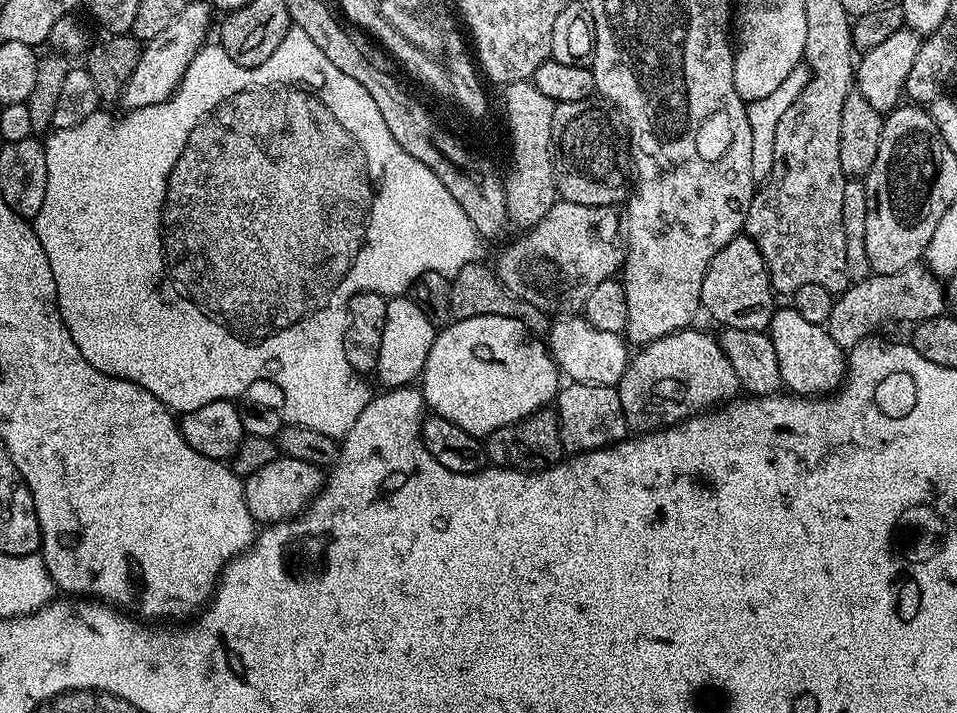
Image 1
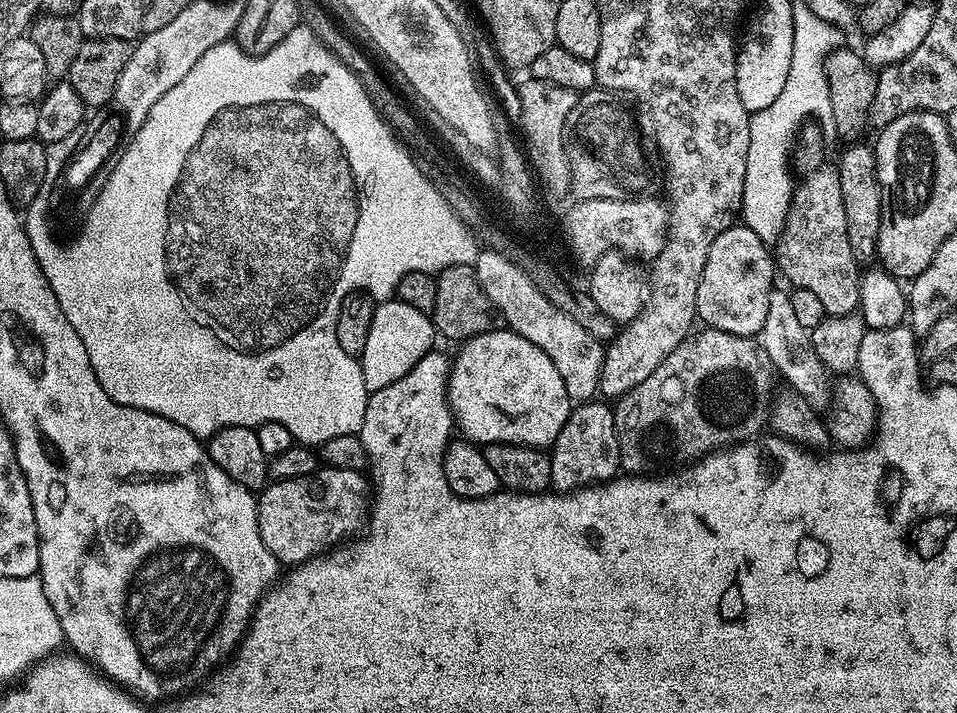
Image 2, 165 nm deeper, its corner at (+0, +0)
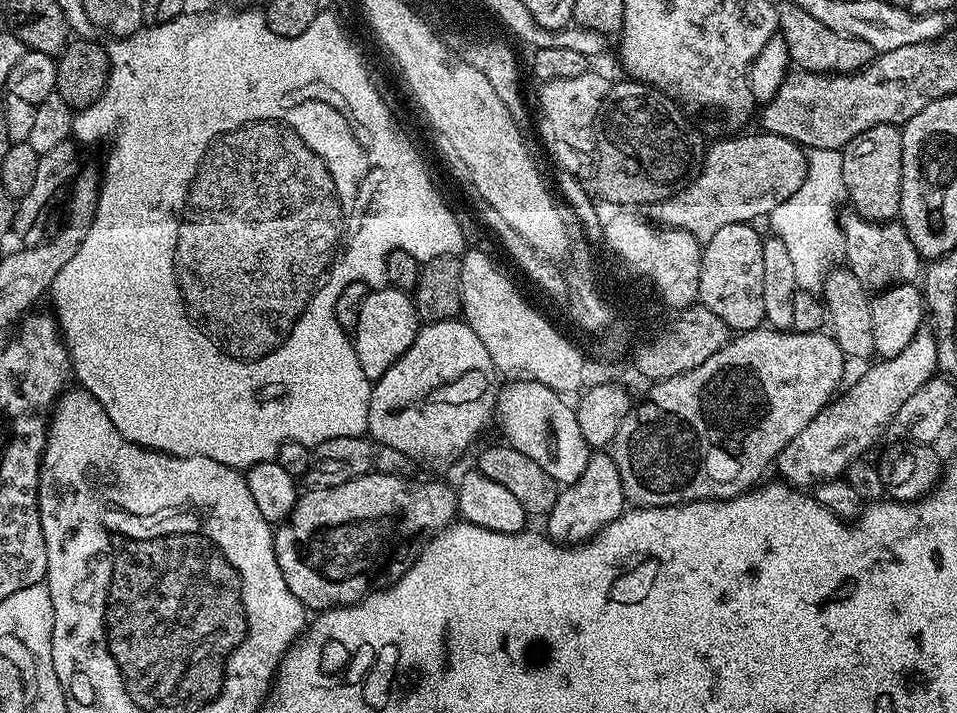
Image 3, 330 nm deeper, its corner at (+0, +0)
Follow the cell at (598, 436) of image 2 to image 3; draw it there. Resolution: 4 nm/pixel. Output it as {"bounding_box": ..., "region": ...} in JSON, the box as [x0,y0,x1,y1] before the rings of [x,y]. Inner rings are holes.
{"bounding_box":[546,450,626,546],"region":[[[604,450],[591,453],[578,482],[561,487],[556,494],[554,506],[546,517],[546,532],[551,539],[564,546],[575,546],[587,542],[610,522],[614,522],[625,511],[626,501],[622,490],[622,478],[611,455]]]}

